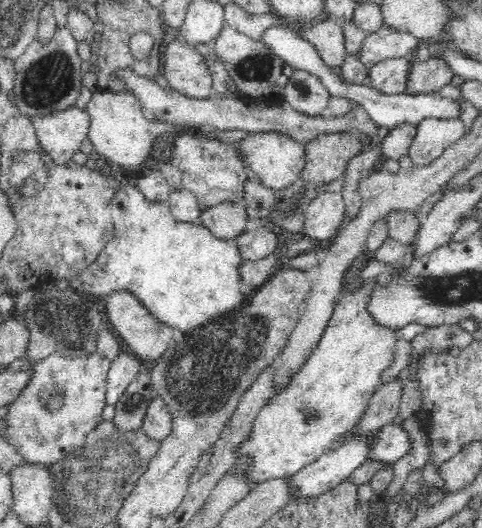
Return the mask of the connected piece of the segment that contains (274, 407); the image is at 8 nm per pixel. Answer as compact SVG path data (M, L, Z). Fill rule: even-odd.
M374 279L351 288L337 302L310 355L288 383L261 405L248 433L235 444L234 460L225 475L243 471L251 483L285 479L334 448L357 422L369 398L377 392L378 374L391 360L399 332L380 327L368 315L366 300L373 287ZM244 459L247 464L242 464Z

